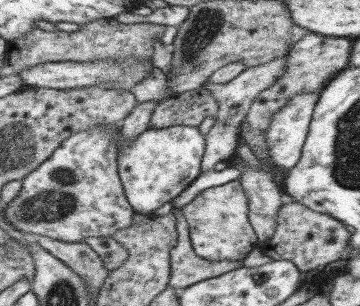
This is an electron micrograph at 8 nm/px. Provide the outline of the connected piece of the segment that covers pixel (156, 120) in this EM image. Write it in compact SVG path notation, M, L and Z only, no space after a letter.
M200 86L160 101L152 109L149 124L151 128L176 125L198 127L206 117L215 117L217 110L218 104L212 94Z

